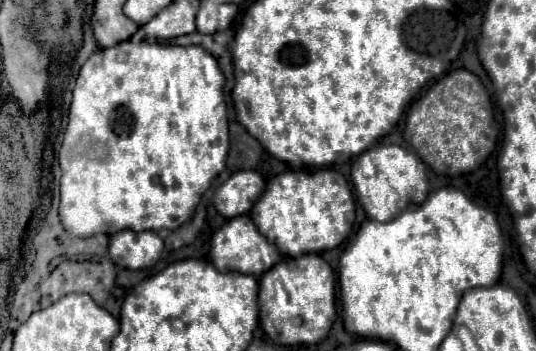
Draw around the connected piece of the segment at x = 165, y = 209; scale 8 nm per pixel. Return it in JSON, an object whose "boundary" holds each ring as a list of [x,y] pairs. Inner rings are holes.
{"boundary":[[[123,41],[109,49],[97,49],[81,67],[75,89],[73,101],[69,107],[69,123],[63,135],[63,145],[59,151],[61,163],[61,203],[59,203],[59,219],[67,233],[87,239],[95,235],[115,235],[119,231],[161,231],[169,229],[175,231],[185,225],[199,205],[201,195],[209,189],[211,181],[225,169],[225,159],[229,151],[229,125],[227,125],[227,105],[223,95],[225,77],[213,59],[203,47],[179,47],[179,45],[165,45],[165,43],[147,43],[147,41]]]}

